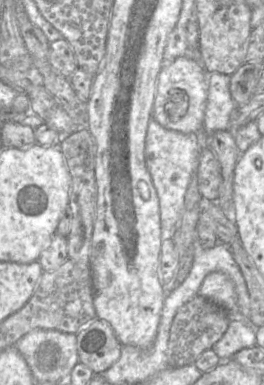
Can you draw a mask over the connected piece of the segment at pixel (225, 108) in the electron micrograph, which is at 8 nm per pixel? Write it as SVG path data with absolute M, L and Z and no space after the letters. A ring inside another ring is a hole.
M208 73L208 98L203 119L203 130L208 136L229 129L230 115L236 107L230 93L230 77Z

